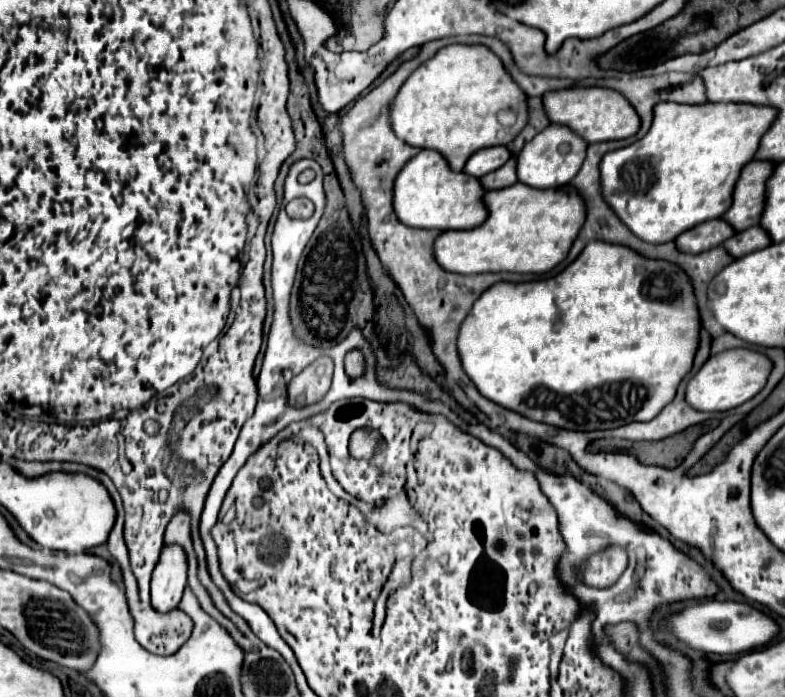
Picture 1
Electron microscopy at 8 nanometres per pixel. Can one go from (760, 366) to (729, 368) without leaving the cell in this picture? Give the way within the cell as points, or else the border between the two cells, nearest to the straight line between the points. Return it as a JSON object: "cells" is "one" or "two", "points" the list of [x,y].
{"cells":"one","points":[[759,372]]}

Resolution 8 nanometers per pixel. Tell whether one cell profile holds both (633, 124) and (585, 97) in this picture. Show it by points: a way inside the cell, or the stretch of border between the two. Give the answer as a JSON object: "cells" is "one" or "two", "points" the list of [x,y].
{"cells":"one","points":[[608,116]]}

